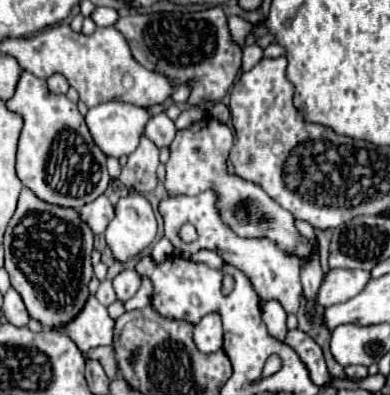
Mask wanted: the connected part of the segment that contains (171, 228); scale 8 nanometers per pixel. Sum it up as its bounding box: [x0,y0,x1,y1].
[160,192,302,314]

